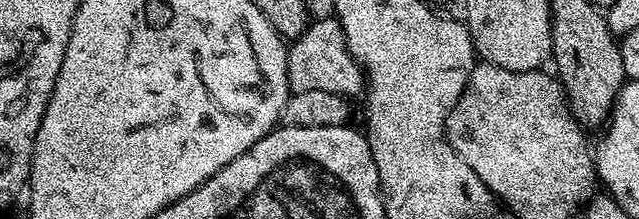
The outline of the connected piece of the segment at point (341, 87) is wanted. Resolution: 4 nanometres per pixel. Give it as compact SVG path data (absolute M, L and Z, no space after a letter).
M337 16L311 20L305 32L293 38L288 49L288 79L291 93L332 91L341 97L353 99L358 92L363 92L364 70L352 55Z

